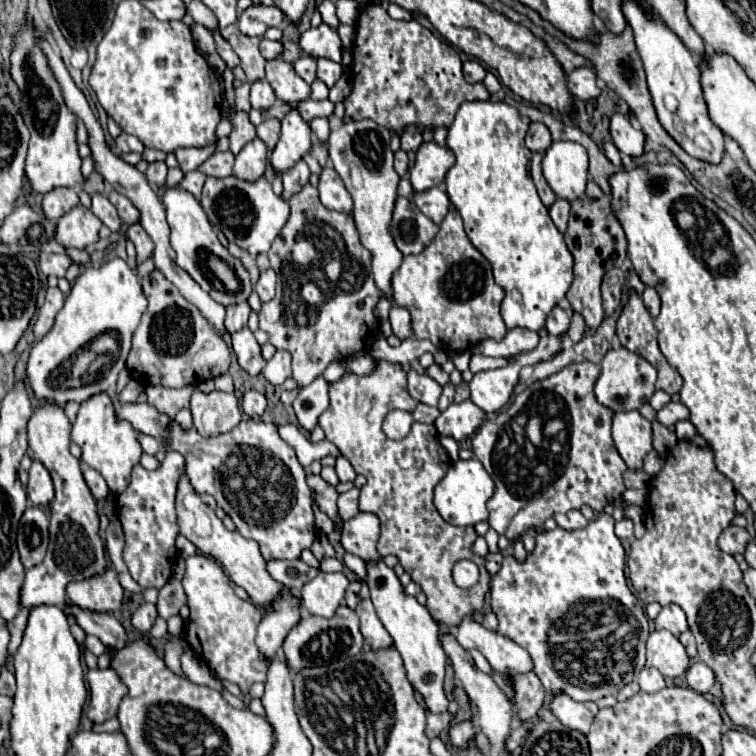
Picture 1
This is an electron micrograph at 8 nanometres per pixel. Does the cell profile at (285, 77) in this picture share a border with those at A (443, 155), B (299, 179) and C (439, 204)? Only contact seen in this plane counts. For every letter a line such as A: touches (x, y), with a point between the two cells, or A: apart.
A: apart
B: apart
C: apart

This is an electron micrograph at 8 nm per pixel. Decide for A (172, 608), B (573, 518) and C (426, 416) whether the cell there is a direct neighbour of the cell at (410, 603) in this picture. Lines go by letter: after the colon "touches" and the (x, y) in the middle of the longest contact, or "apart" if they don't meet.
A: apart
B: apart
C: apart

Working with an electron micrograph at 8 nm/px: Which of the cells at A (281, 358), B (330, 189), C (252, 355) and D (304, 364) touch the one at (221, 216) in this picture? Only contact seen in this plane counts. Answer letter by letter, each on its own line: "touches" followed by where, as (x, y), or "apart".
A: apart
B: apart
C: apart
D: touches (283, 227)

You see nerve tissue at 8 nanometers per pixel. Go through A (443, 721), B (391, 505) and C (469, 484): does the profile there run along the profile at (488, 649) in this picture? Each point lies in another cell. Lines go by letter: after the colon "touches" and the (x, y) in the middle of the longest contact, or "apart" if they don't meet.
A: apart
B: touches (461, 621)
C: apart

